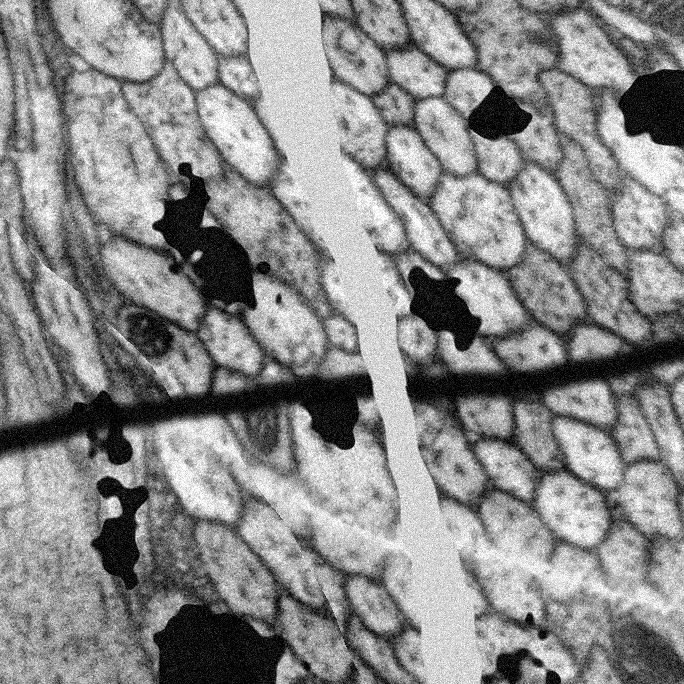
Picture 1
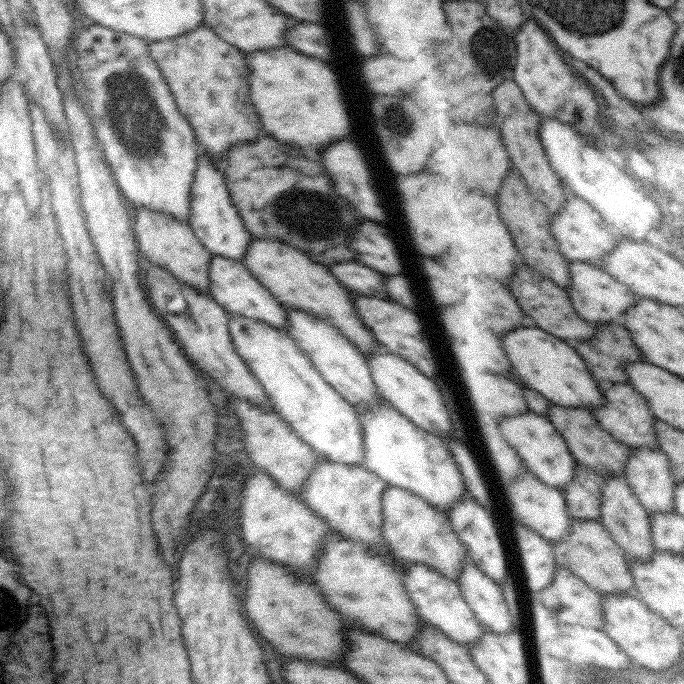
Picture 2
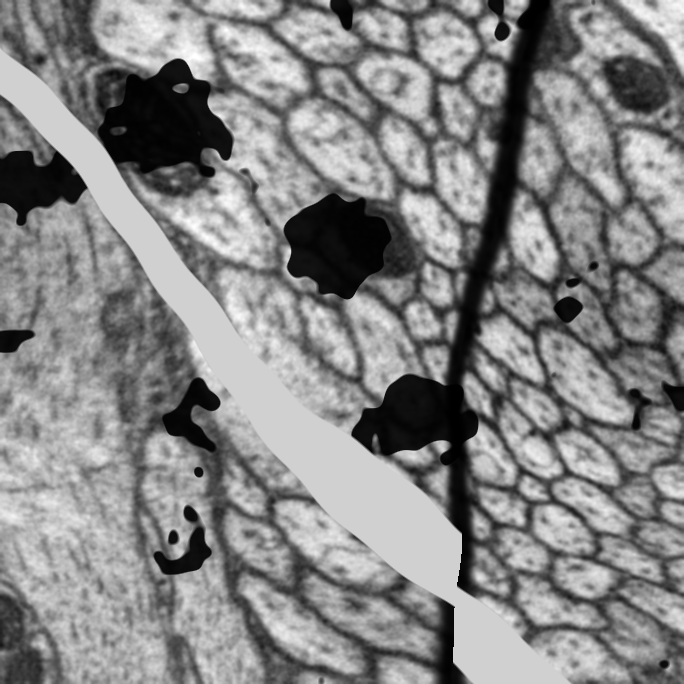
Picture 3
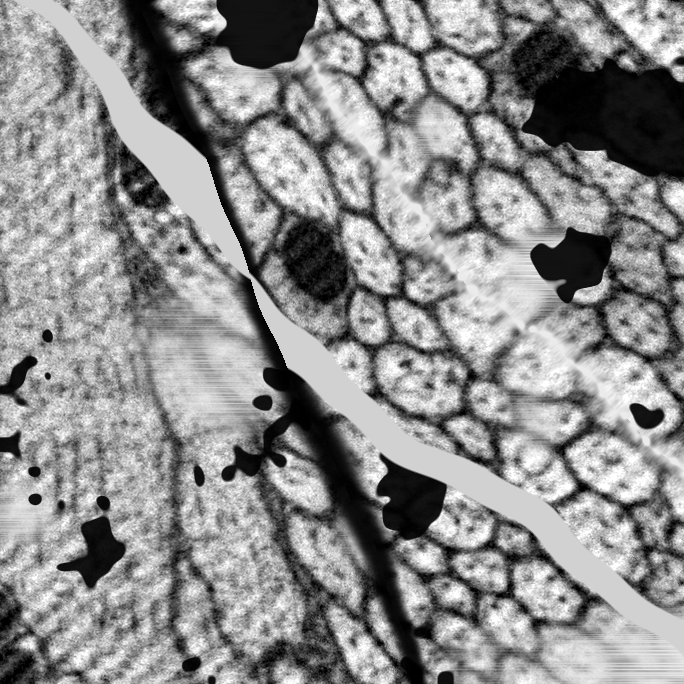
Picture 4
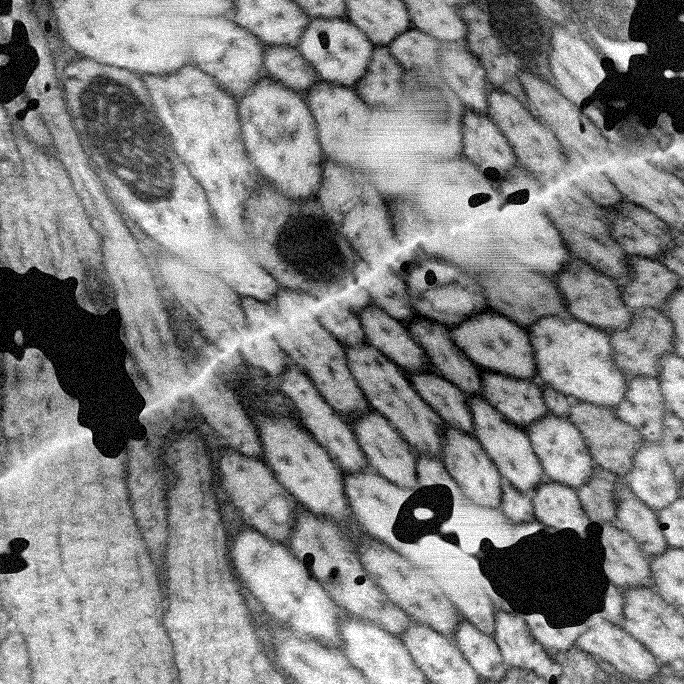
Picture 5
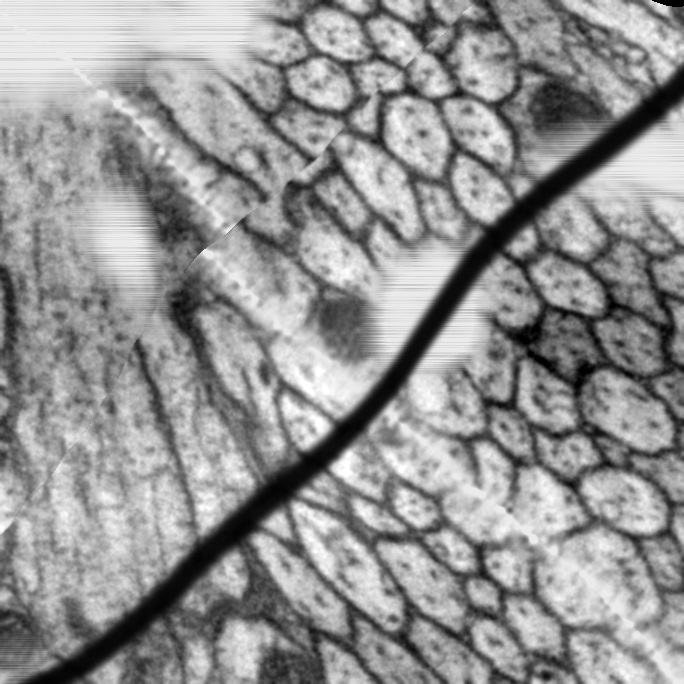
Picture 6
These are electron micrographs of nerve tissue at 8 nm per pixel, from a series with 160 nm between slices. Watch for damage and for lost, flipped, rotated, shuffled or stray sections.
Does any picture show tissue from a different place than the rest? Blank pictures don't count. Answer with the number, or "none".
none

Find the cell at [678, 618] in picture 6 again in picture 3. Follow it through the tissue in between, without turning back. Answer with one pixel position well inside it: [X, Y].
[661, 540]

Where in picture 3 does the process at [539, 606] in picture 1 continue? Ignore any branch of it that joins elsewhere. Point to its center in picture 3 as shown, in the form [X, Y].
[546, 607]

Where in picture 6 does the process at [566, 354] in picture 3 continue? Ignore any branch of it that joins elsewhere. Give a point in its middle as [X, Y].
[618, 407]

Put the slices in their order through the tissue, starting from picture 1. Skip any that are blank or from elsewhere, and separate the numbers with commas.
1, 2, 5, 3, 4, 6

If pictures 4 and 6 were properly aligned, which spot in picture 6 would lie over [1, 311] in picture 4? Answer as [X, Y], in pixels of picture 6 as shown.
[17, 303]

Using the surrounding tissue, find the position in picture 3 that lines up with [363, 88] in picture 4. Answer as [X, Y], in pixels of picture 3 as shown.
[426, 78]

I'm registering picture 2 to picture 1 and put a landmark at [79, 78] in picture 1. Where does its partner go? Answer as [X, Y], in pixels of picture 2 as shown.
[81, 23]

